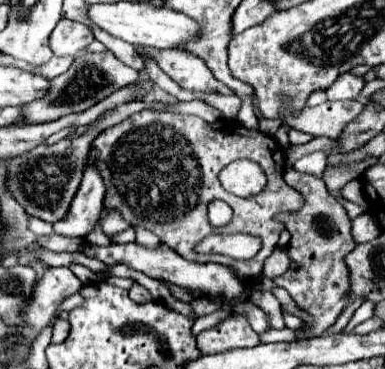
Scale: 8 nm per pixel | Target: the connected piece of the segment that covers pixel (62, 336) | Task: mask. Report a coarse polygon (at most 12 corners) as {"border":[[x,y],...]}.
{"border":[[68,320],[54,322],[52,344],[60,344],[68,338]]}

